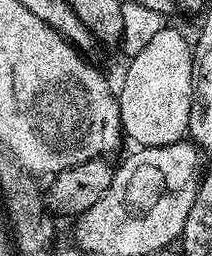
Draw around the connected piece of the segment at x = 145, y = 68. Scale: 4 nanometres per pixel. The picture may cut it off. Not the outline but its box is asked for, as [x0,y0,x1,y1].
[119,28,193,148]

